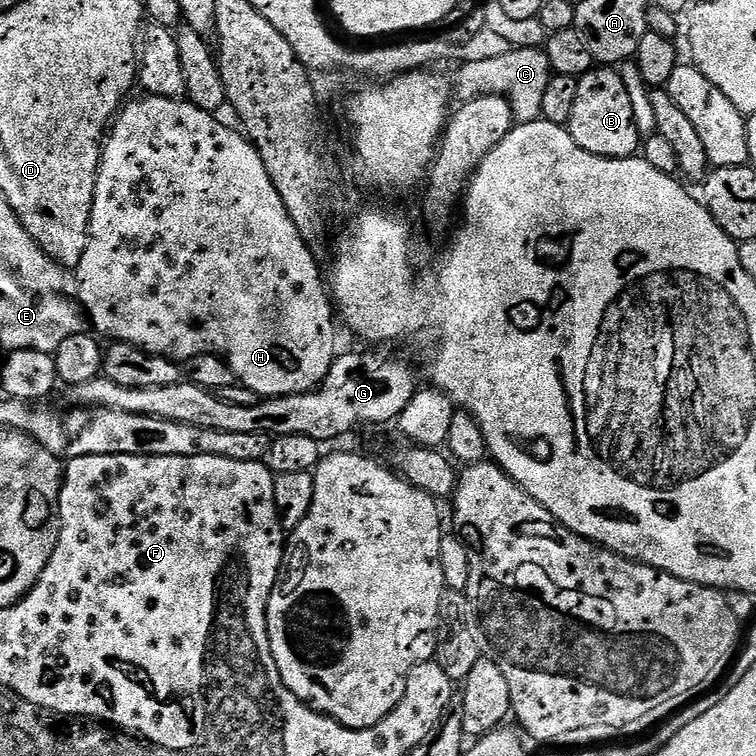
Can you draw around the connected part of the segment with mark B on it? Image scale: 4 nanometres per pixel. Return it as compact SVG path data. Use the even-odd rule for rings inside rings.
M593 70L583 77L570 131L582 150L604 160L631 160L641 151L642 137L634 118L634 106L630 106L630 94L619 71Z

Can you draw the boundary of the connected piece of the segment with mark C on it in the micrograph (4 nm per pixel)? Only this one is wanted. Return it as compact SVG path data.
M517 48L502 58L463 63L459 70L459 101L468 103L478 97L503 96L519 125L533 125L543 117L546 94L554 75L545 49Z

